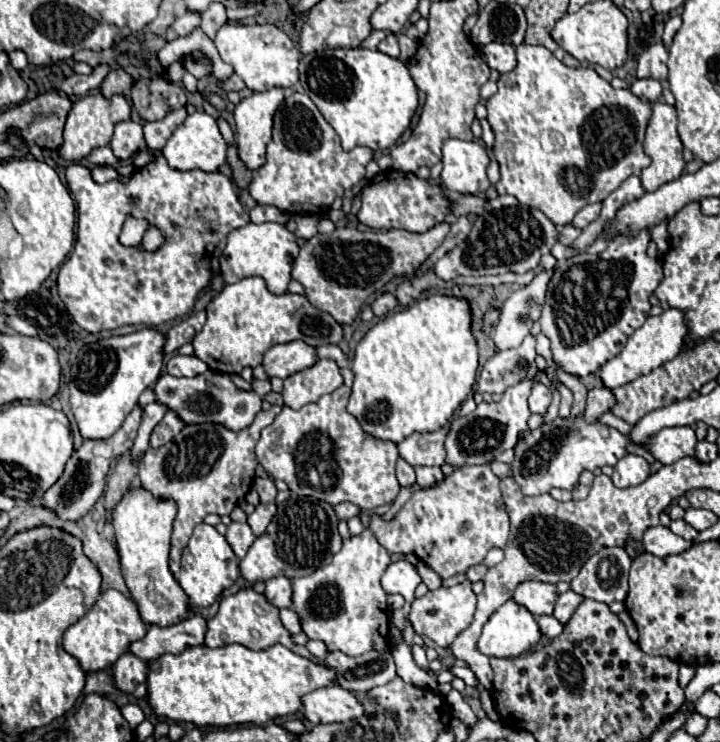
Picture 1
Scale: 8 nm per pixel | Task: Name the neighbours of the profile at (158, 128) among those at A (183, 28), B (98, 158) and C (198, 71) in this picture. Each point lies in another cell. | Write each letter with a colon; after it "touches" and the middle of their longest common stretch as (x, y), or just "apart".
A: apart
B: apart
C: apart

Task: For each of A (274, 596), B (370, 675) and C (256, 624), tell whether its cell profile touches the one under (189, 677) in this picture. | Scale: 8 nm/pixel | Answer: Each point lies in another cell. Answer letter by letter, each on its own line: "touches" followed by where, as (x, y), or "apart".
A: apart
B: touches (332, 668)
C: touches (265, 648)

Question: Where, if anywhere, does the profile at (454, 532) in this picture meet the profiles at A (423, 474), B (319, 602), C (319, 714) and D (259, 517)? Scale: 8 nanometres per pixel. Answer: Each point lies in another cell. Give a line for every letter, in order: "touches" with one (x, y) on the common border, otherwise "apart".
A: touches (433, 484)
B: touches (376, 537)
C: apart
D: apart

